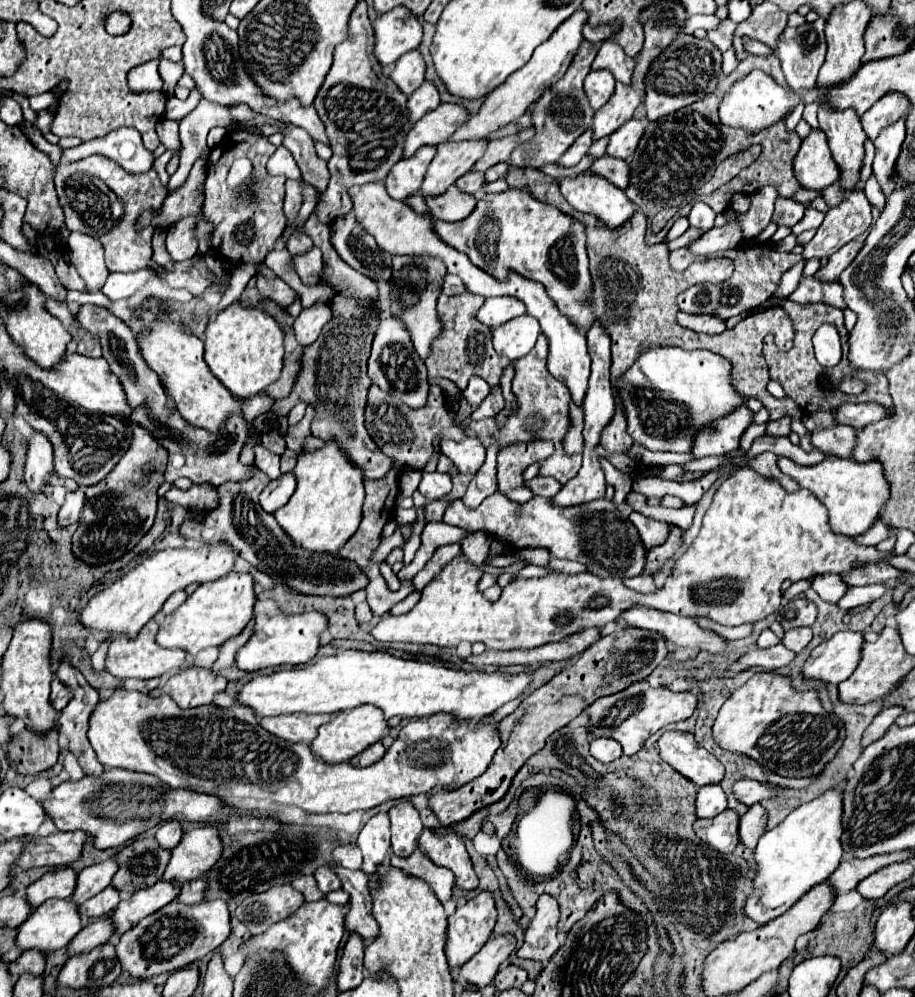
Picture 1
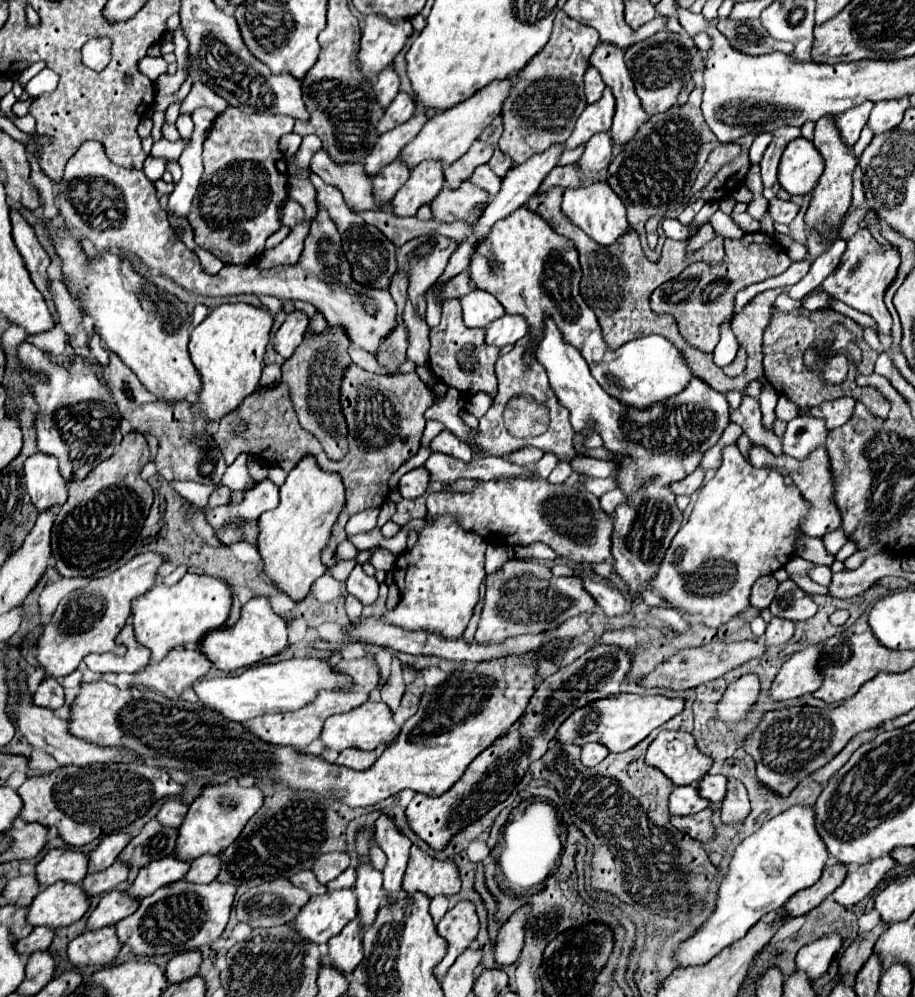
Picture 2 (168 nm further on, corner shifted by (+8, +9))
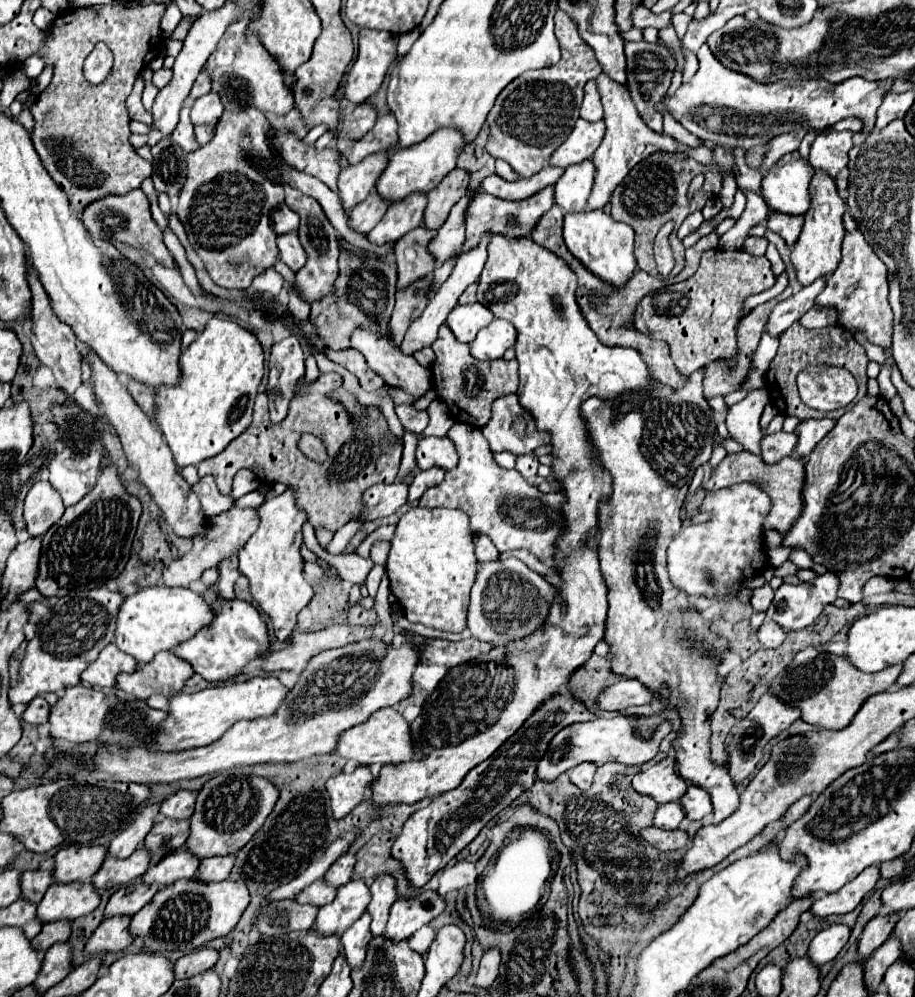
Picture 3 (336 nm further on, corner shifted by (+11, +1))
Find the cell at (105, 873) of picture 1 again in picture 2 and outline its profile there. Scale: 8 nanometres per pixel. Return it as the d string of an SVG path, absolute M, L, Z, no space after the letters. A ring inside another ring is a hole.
M113 833L113 835L105 835L103 841L95 847L95 851L91 851L91 861L89 861L89 869L91 871L101 871L107 869L109 865L113 865L113 861L119 857L119 853L127 847L131 835L127 833Z

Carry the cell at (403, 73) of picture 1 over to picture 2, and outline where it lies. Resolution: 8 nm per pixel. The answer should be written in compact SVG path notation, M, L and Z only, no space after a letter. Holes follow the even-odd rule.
M393 67L385 69L379 77L377 77L377 83L373 85L373 91L375 91L375 101L385 109L397 95L399 91L399 77L397 73L393 71Z

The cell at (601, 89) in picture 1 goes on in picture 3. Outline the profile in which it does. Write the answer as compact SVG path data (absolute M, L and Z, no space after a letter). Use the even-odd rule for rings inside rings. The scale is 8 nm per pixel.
M588 81L584 87L584 103L580 109L580 117L586 121L598 121L602 119L602 103L600 103L600 95L598 95L598 87L596 81Z

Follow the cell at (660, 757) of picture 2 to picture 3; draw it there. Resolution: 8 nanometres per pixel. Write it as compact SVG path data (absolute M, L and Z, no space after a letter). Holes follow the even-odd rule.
M664 757L650 769L638 773L632 779L632 785L638 793L654 797L658 803L670 803L670 801L680 801L682 795L686 793L688 785L678 777L678 767L676 767L674 757Z

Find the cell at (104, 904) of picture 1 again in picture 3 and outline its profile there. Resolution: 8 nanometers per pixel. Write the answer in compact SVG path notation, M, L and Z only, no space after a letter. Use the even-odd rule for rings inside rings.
M138 847L128 859L106 857L100 871L92 877L92 885L98 891L128 885L134 879L144 875L144 871L148 869L148 863L150 863L150 853L144 847Z

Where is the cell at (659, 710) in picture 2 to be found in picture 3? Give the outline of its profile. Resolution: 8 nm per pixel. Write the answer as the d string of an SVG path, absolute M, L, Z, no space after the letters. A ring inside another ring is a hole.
M616 715L612 719L592 719L592 721L586 721L586 723L574 723L570 727L564 727L550 741L546 755L538 763L538 771L536 771L538 777L544 779L544 781L552 781L560 773L580 765L582 761L594 761L596 765L604 765L604 763L610 763L610 761L628 763L628 765L642 765L642 763L650 761L658 753L660 741L672 731L672 723L668 719L664 719L652 729L650 737L640 737L640 721L642 719L648 719L648 717Z

